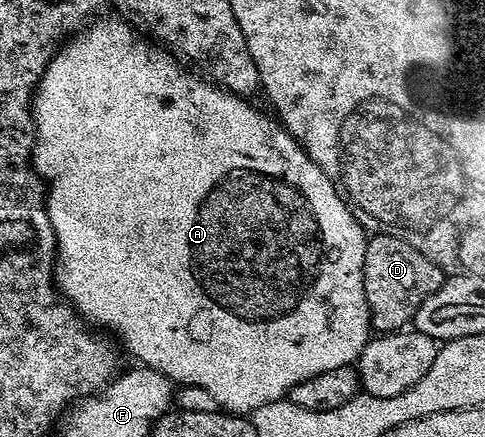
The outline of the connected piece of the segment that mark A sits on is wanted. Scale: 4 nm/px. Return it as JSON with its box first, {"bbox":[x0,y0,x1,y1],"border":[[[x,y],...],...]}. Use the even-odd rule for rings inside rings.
{"bbox":[32,19,371,413],"border":[[[100,19],[93,21],[98,21],[98,23],[90,22],[88,24],[90,27],[86,31],[78,30],[72,38],[58,46],[53,53],[52,61],[49,62],[47,69],[42,73],[41,80],[37,82],[33,92],[32,109],[33,129],[35,132],[33,169],[47,184],[45,208],[49,214],[51,229],[57,238],[57,258],[53,268],[53,282],[60,298],[70,304],[73,310],[85,320],[86,324],[97,329],[104,329],[124,350],[126,347],[137,358],[137,361],[140,361],[144,366],[163,373],[174,384],[182,383],[185,387],[198,387],[199,390],[206,391],[217,402],[214,404],[218,408],[229,413],[251,413],[255,409],[274,403],[277,399],[286,398],[290,389],[295,385],[299,385],[299,381],[307,381],[307,377],[316,377],[318,373],[327,373],[327,369],[339,369],[340,367],[356,364],[362,358],[365,348],[370,346],[369,333],[371,334],[371,324],[368,301],[367,297],[364,296],[363,287],[363,259],[367,231],[353,216],[353,208],[348,207],[342,201],[340,193],[337,192],[335,185],[327,177],[327,173],[323,173],[323,169],[319,169],[319,165],[315,165],[315,161],[311,161],[308,153],[297,144],[297,140],[281,126],[280,122],[272,114],[269,114],[270,116],[264,115],[259,108],[252,107],[249,104],[250,100],[248,98],[234,95],[233,92],[225,90],[224,87],[202,77],[200,74],[197,74],[197,76],[192,75],[189,71],[184,71],[176,63],[178,60],[168,50],[162,49],[160,46],[157,46],[158,48],[145,47],[142,51],[136,51],[132,47],[133,31],[123,20]]]}

